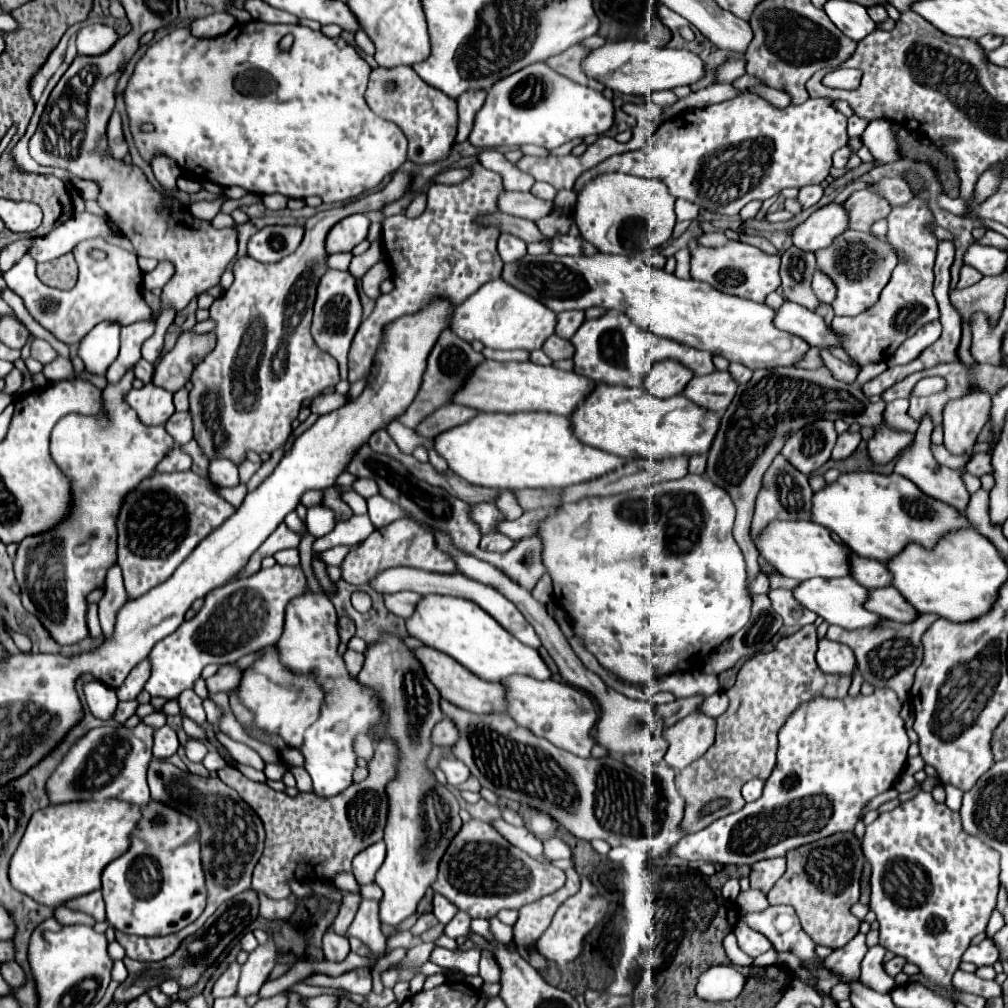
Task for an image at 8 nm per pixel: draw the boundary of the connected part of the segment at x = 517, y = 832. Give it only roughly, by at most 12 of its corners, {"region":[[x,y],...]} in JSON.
{"region":[[504,819],[492,821],[494,829],[518,849],[542,861],[542,841],[526,827]]}

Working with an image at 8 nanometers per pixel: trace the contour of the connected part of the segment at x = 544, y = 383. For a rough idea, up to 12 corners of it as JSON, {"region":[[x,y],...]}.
{"region":[[482,361],[454,397],[480,413],[568,417],[594,383],[532,361]]}

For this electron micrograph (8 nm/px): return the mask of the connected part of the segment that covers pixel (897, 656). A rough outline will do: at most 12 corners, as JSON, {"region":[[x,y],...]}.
{"region":[[890,619],[872,629],[830,625],[874,687],[908,699],[922,663],[922,633],[938,619]]}

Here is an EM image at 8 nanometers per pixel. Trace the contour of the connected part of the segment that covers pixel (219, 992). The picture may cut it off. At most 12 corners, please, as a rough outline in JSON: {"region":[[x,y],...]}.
{"region":[[234,961],[212,985],[214,997],[232,997],[240,977]]}

